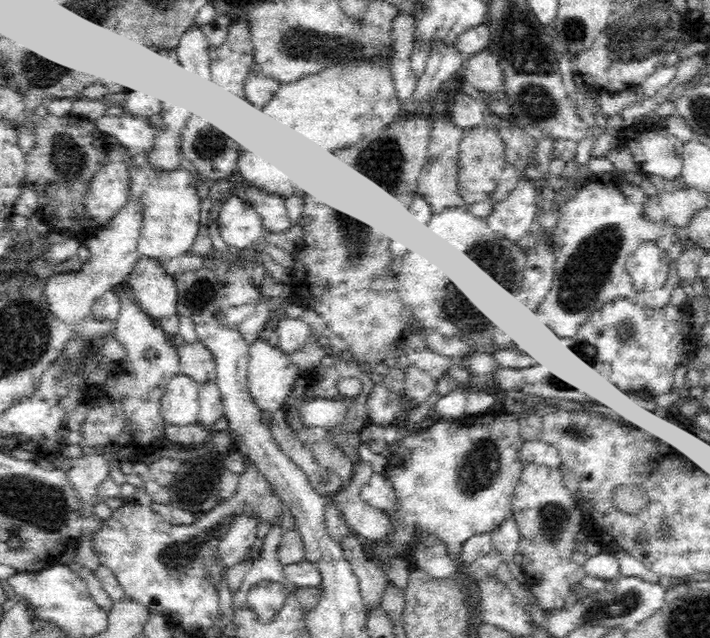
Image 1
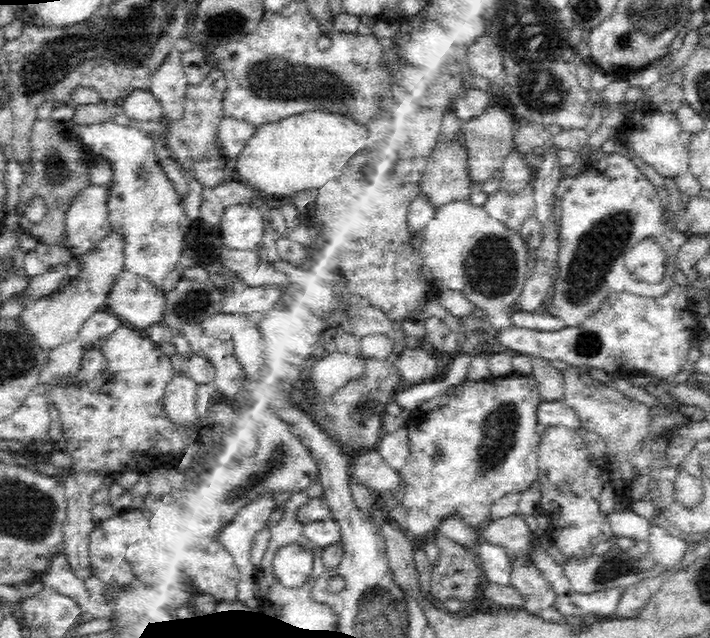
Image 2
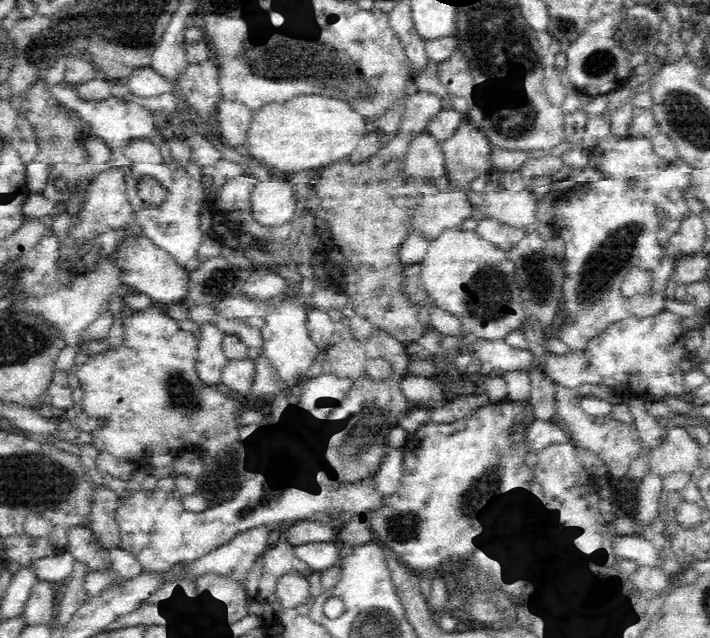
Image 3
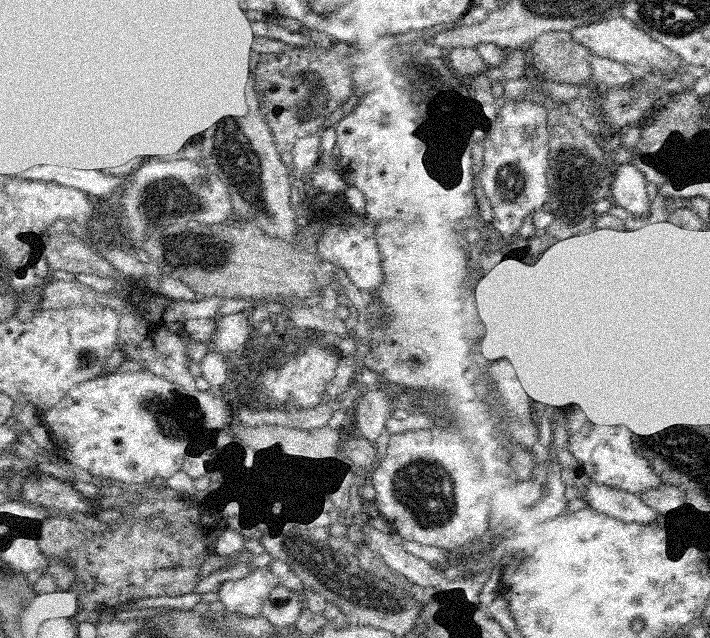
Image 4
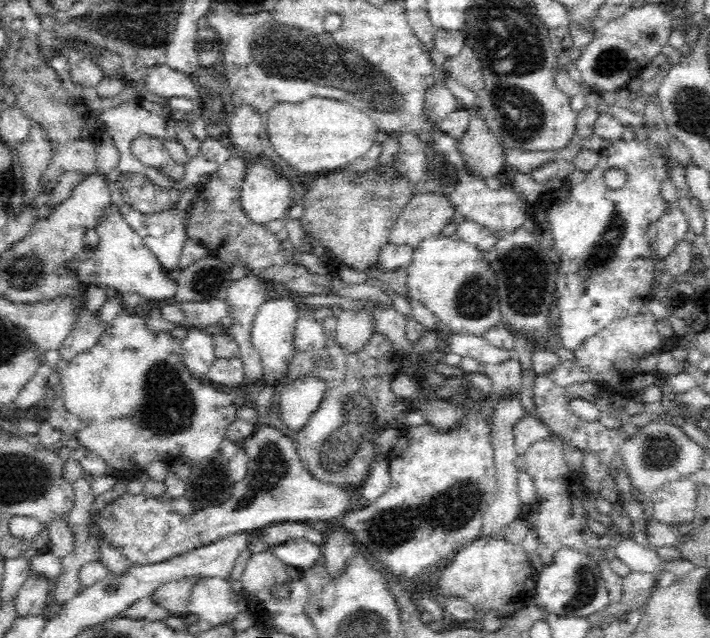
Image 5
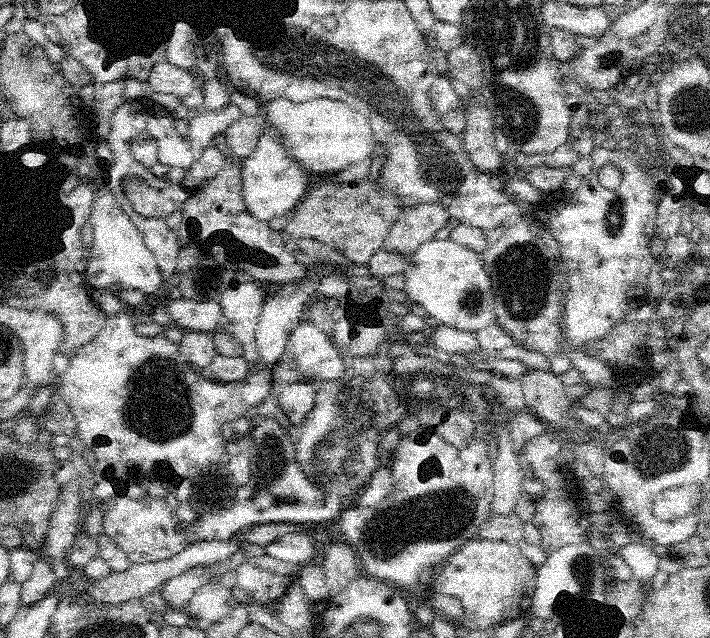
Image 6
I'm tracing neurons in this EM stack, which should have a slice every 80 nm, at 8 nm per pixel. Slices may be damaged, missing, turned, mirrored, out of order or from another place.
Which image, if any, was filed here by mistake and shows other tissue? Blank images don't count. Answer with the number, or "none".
4

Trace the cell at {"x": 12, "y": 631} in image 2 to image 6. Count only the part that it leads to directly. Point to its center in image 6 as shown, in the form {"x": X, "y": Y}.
{"x": 42, "y": 582}

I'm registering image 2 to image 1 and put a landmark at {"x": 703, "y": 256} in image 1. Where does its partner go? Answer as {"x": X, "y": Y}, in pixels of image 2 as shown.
{"x": 705, "y": 252}

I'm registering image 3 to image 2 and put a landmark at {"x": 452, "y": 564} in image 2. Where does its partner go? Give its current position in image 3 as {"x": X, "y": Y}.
{"x": 451, "y": 586}

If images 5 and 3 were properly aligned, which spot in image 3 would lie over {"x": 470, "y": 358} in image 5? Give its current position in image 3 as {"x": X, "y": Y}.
{"x": 483, "y": 358}

